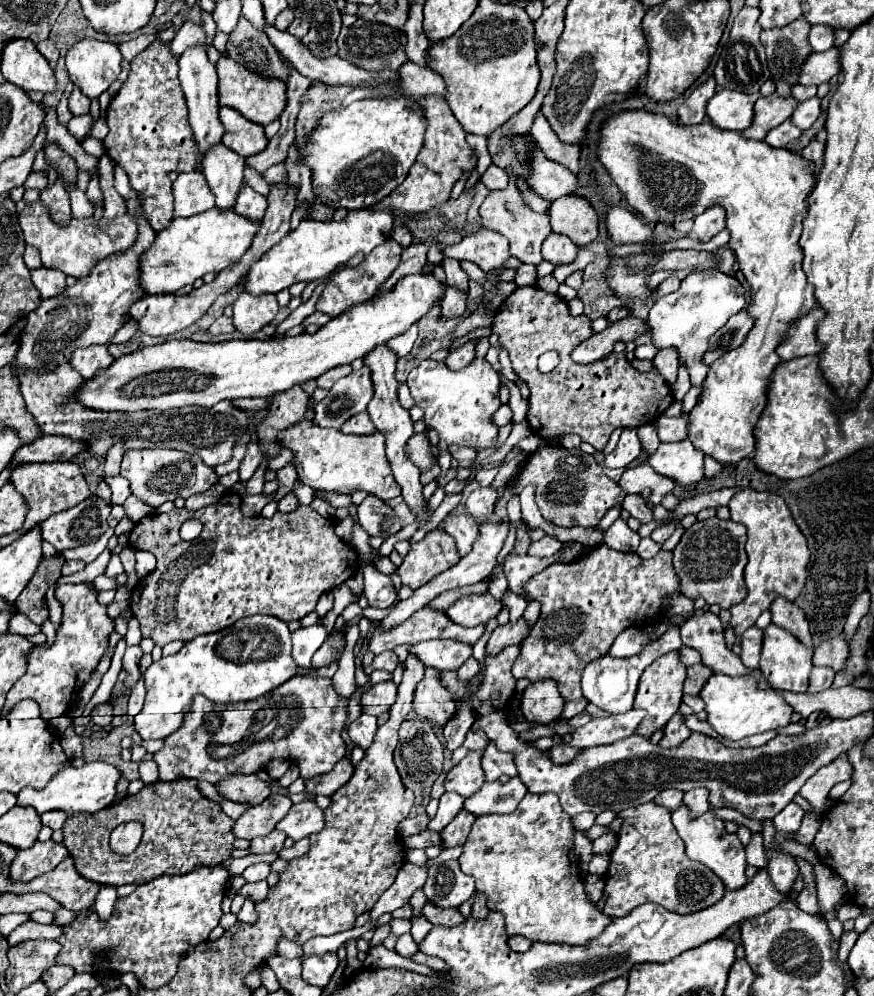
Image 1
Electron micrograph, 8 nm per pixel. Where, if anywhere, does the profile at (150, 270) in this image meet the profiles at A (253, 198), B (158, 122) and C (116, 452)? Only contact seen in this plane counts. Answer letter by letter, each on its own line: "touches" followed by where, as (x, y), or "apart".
A: touches (245, 216)
B: touches (166, 226)
C: apart

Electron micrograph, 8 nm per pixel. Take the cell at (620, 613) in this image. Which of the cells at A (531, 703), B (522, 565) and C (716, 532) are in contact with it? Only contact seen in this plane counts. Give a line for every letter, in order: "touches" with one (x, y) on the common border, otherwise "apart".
A: touches (557, 686)
B: touches (534, 575)
C: touches (674, 571)

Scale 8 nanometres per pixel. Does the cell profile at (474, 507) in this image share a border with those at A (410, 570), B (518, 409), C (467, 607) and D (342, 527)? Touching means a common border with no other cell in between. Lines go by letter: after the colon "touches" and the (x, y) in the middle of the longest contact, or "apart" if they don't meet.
A: apart
B: apart
C: apart
D: apart

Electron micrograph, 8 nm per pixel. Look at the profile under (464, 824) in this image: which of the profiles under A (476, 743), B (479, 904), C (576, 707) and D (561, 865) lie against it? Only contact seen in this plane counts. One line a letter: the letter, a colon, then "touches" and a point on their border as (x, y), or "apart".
A: apart
B: apart
C: apart
D: touches (470, 830)

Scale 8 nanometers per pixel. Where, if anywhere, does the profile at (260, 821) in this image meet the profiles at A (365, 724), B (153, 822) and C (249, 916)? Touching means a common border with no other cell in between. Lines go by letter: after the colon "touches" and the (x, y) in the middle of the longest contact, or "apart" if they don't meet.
A: apart
B: touches (232, 830)
C: apart

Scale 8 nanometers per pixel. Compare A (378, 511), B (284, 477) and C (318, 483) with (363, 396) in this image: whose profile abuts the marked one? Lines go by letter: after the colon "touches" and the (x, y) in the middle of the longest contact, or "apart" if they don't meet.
A: apart
B: apart
C: touches (325, 427)

